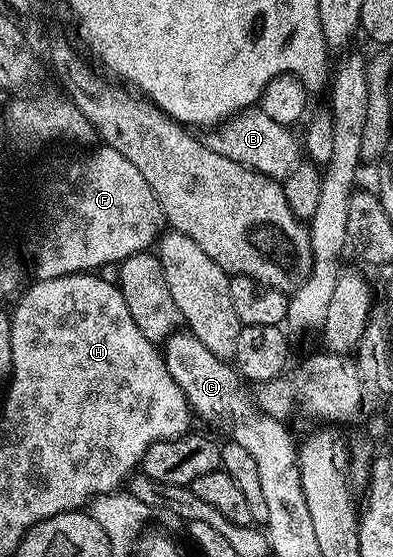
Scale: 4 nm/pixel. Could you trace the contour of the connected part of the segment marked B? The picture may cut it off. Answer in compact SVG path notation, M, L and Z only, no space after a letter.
M261 107L246 108L238 112L229 120L209 129L205 133L204 143L216 154L224 154L232 162L250 168L265 176L270 176L279 182L286 179L300 163L300 144L289 127L280 122L272 122L268 114L264 114Z

